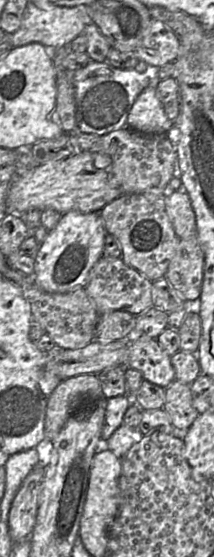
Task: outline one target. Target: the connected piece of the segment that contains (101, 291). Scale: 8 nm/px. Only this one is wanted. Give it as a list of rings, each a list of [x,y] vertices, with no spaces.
[[[101,256],[90,270],[83,287],[94,302],[99,315],[123,310],[137,316],[153,306],[152,281],[127,265],[121,257]]]

